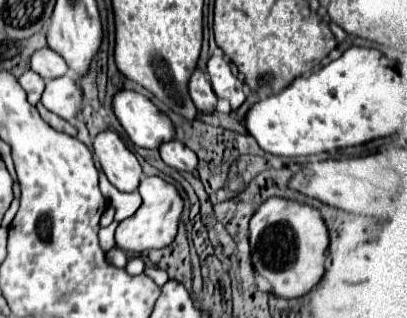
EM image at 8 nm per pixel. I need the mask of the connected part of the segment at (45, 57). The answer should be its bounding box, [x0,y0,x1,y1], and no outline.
[30,47,68,81]

